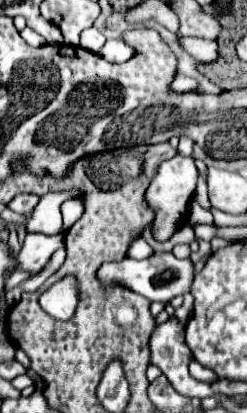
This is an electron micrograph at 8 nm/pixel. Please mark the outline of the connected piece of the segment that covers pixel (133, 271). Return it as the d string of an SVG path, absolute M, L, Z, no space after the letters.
M153 253L151 257L147 257L143 261L125 257L121 263L105 263L97 271L97 275L103 281L103 285L119 283L119 285L147 297L149 301L165 301L167 303L173 297L185 295L191 291L191 285L195 279L195 265L191 259L177 259L173 253Z

